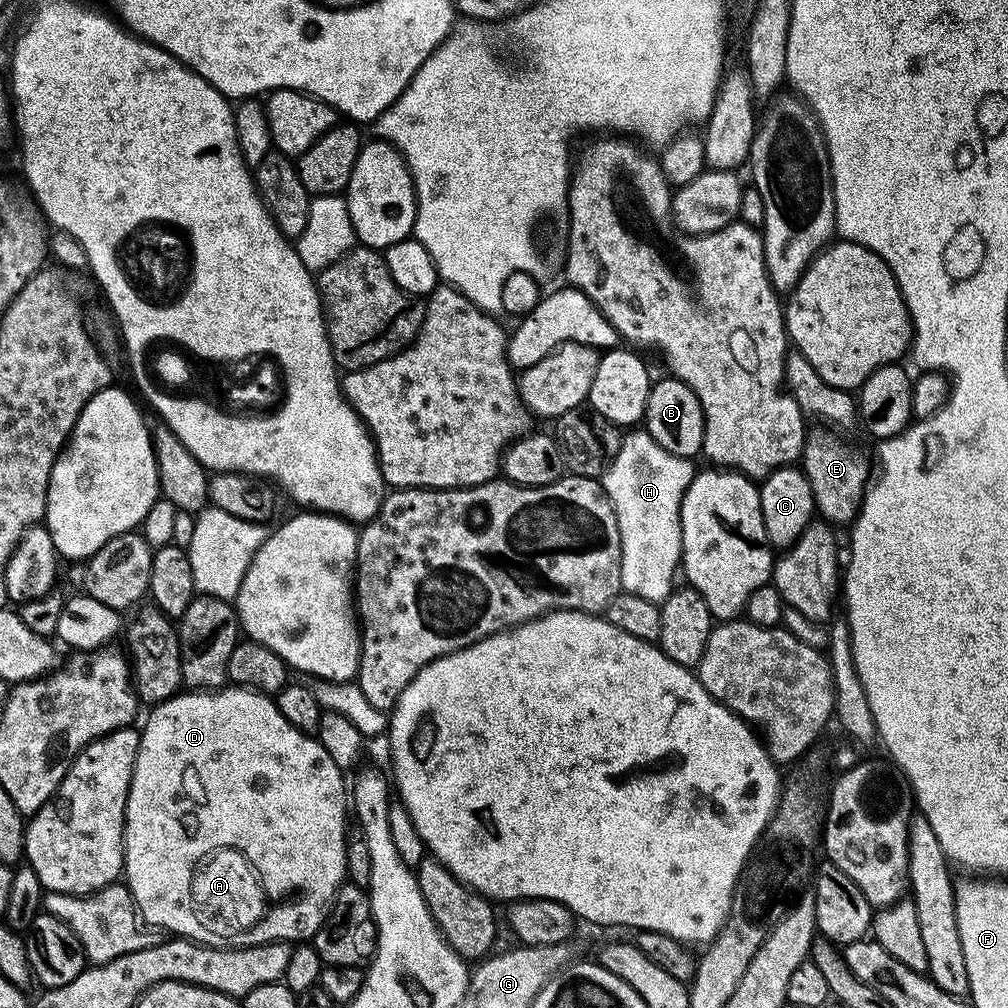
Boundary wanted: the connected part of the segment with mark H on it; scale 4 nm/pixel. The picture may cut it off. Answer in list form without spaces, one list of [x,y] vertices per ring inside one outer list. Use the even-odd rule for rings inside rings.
[[[646,430],[629,432],[621,439],[618,454],[602,477],[604,493],[618,518],[622,542],[620,587],[661,605],[674,590],[672,579],[678,576],[682,564],[680,507],[694,475],[693,461],[662,450]]]

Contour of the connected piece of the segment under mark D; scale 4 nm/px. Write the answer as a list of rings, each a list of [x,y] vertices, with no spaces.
[[[225,686],[219,690],[184,690],[179,694],[155,705],[145,722],[144,728],[139,729],[140,745],[132,771],[130,794],[126,802],[124,815],[124,871],[123,879],[136,903],[137,913],[145,925],[153,924],[156,928],[165,928],[168,934],[176,938],[187,938],[209,948],[224,948],[224,934],[214,932],[202,926],[196,918],[196,912],[202,908],[196,906],[192,898],[196,868],[200,860],[216,850],[242,852],[244,856],[252,856],[258,862],[258,874],[264,884],[270,888],[270,902],[284,908],[284,942],[308,942],[315,937],[317,930],[324,924],[329,914],[336,892],[345,883],[348,874],[348,820],[350,824],[350,800],[346,795],[346,780],[341,765],[326,754],[315,735],[300,732],[280,711],[277,701],[271,695],[239,686]]]

